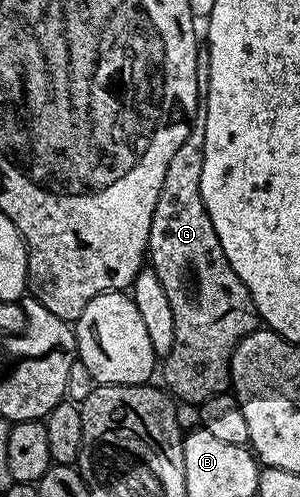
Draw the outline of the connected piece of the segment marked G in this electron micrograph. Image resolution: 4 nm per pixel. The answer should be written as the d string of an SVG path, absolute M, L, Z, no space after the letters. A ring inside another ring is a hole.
M196 118L191 122L191 133L177 149L177 154L165 169L165 182L161 182L161 194L157 194L157 206L153 210L153 222L147 239L147 256L149 266L161 278L161 286L165 286L165 295L169 298L169 307L173 310L173 326L175 341L173 350L162 361L161 376L166 391L176 401L184 400L187 404L198 406L209 398L224 395L231 382L231 356L235 348L250 332L260 327L261 317L255 308L253 298L237 278L233 266L229 266L229 258L225 258L225 250L221 250L221 242L217 238L217 230L213 230L213 222L205 210L205 202L201 198L201 166L205 166L205 122Z

